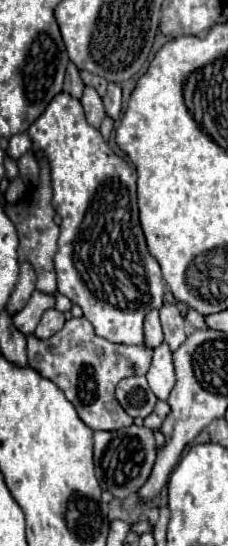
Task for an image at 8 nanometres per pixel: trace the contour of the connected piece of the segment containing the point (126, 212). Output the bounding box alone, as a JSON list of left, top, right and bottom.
[28,93,164,345]

